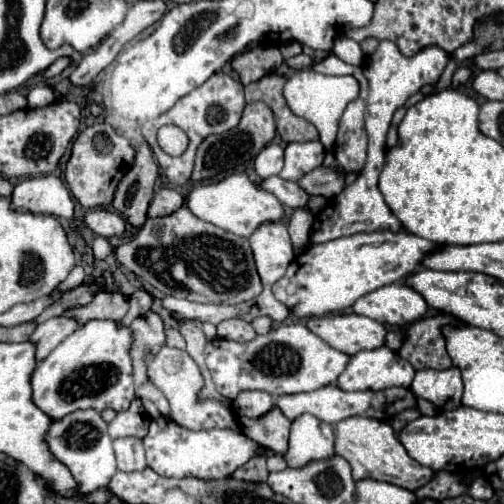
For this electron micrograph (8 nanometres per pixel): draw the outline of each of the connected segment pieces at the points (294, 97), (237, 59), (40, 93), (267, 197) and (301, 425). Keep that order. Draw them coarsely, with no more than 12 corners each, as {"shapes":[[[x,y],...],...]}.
{"shapes":[[[296,72],[284,98],[318,128],[332,150],[346,104],[358,98],[354,76]],[[256,46],[232,58],[246,86],[282,64],[276,46]],[[36,86],[28,94],[28,106],[40,108],[54,102],[54,88]],[[243,171],[198,184],[194,216],[236,236],[280,222],[280,200]],[[302,414],[292,422],[290,468],[334,456],[330,424]]]}

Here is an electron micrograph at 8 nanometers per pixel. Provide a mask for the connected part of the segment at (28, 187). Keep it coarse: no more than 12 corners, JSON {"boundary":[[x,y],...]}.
{"boundary":[[56,176],[14,184],[16,212],[74,216],[70,190]]}

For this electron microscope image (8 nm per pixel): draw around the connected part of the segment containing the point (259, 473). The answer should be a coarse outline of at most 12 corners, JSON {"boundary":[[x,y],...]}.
{"boundary":[[254,456],[234,472],[246,482],[268,478],[266,456]]}

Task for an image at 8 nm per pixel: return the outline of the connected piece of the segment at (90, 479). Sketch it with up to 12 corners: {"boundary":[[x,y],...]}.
{"boundary":[[94,408],[52,420],[50,454],[78,494],[116,472],[108,424]]}

